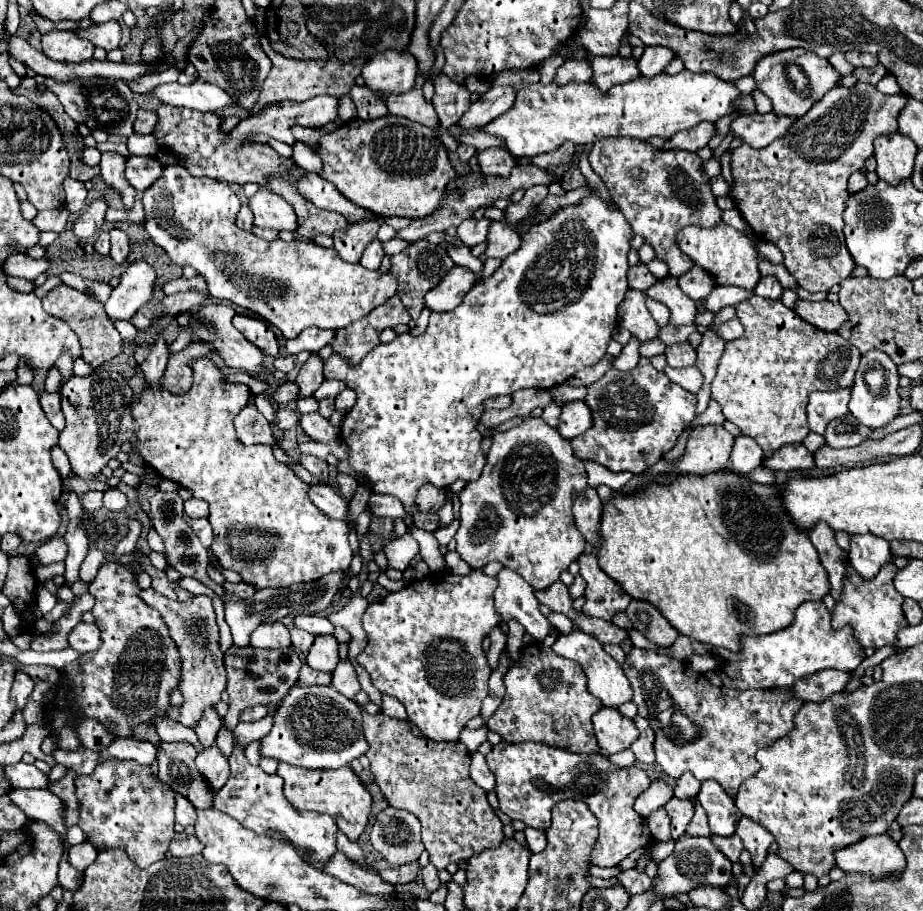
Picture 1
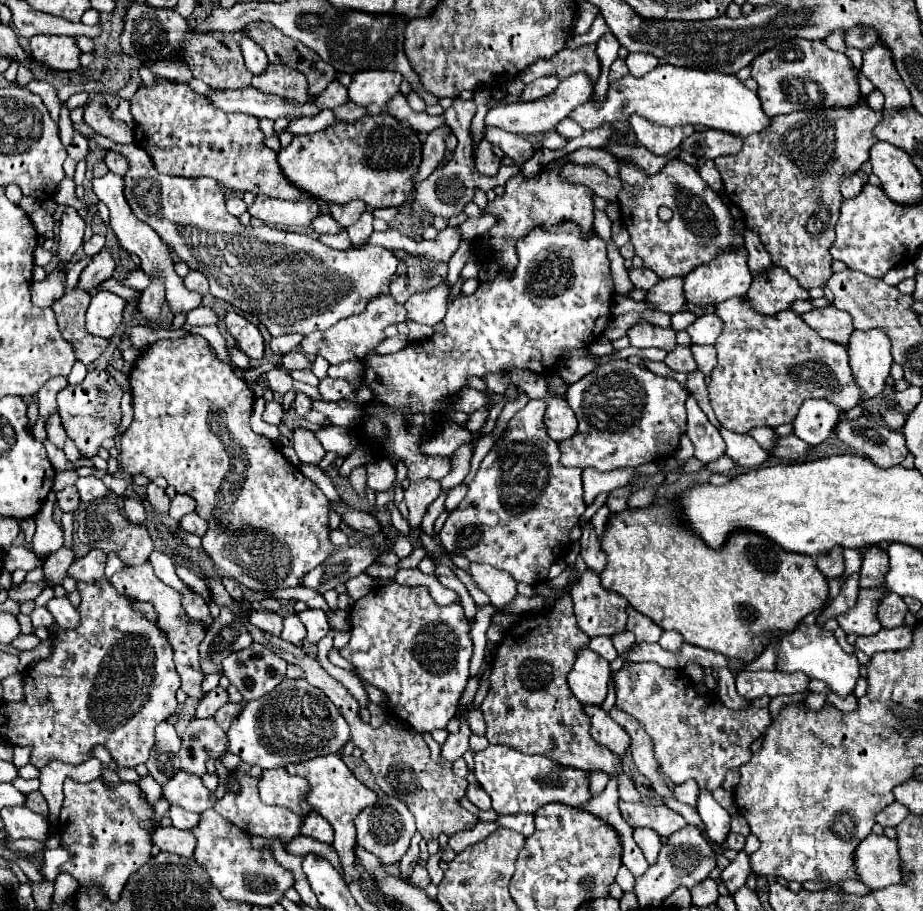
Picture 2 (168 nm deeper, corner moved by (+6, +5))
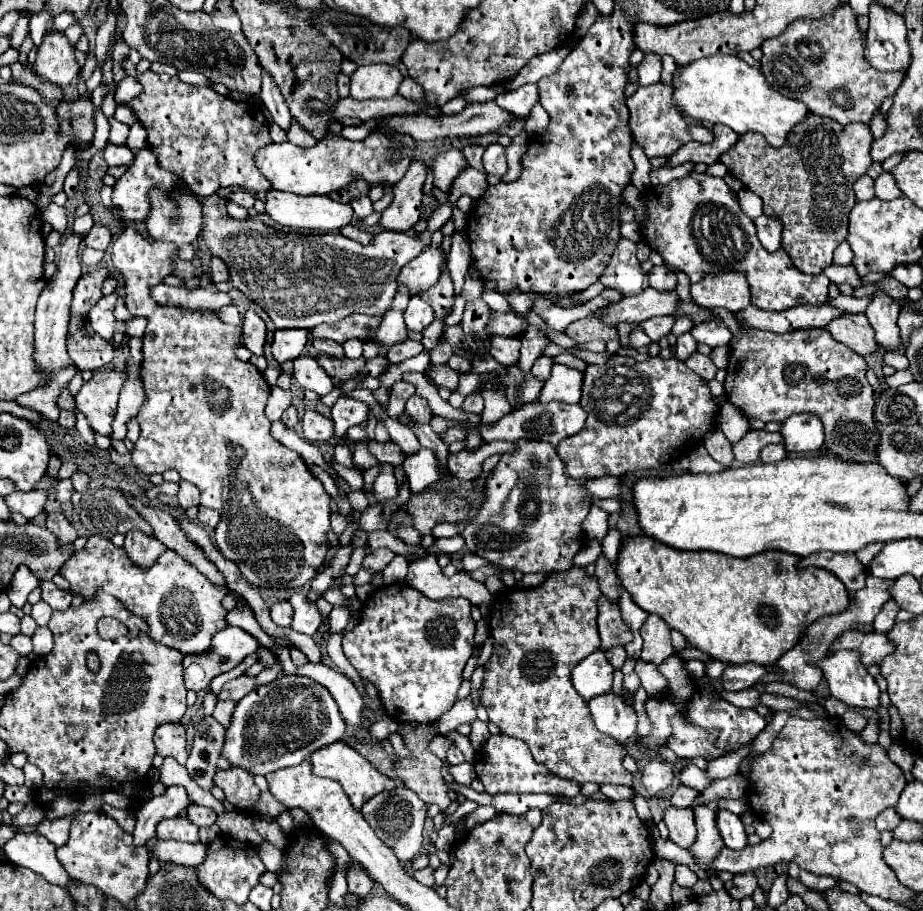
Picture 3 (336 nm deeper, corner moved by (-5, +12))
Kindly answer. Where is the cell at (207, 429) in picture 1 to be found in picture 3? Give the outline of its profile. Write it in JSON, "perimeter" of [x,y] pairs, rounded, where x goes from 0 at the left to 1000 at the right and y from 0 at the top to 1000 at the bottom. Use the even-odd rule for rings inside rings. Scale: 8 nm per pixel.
{"perimeter":[[[127,227],[121,228],[121,235],[134,245],[135,254],[120,271],[120,286],[127,302],[133,306],[140,344],[159,350],[153,412],[159,438],[148,456],[153,480],[142,497],[144,510],[159,521],[190,515],[194,517],[196,526],[218,537],[218,554],[235,559],[242,568],[233,581],[235,600],[244,611],[257,618],[259,627],[274,644],[326,647],[341,633],[356,607],[356,596],[352,589],[352,585],[359,581],[354,539],[350,537],[348,528],[335,519],[324,497],[311,493],[291,477],[294,464],[287,460],[285,449],[294,427],[276,401],[263,398],[255,390],[255,383],[261,379],[263,361],[244,357],[233,341],[207,341],[198,337],[172,335],[164,326],[164,317],[177,311],[179,304],[194,304],[198,308],[209,306],[213,302],[211,289],[198,286],[192,271],[185,267],[161,267],[155,262],[151,254],[135,245]]]}

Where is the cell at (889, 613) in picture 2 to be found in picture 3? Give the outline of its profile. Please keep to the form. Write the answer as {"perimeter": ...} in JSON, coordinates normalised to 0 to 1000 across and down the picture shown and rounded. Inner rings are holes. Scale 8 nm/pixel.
{"perimeter":[[[965,658],[963,662],[959,662],[957,666],[954,666],[954,671],[950,673],[950,677],[948,677],[948,682],[946,682],[946,690],[950,693],[950,695],[959,695],[959,690],[965,690],[967,686],[970,686],[970,675],[972,675],[972,671],[974,671],[974,666],[972,666],[972,662]]]}

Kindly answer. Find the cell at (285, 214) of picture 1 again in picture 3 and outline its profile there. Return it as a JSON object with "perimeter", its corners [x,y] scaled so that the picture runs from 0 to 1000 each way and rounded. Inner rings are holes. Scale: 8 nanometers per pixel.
{"perimeter":[[[294,207],[289,210],[289,221],[287,221],[287,229],[289,236],[302,245],[304,249],[313,249],[313,251],[335,251],[335,254],[365,254],[372,247],[378,247],[382,240],[382,229],[378,223],[367,223],[356,218],[354,214],[320,214],[320,212],[309,212],[309,210],[300,210]]]}

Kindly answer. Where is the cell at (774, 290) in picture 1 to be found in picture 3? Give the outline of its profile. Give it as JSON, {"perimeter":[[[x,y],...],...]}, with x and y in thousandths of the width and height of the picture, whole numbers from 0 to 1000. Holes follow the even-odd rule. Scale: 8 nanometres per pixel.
{"perimeter":[[[827,234],[818,240],[818,249],[820,249],[820,260],[831,276],[842,276],[846,271],[846,251],[848,249],[842,238],[833,238]]]}

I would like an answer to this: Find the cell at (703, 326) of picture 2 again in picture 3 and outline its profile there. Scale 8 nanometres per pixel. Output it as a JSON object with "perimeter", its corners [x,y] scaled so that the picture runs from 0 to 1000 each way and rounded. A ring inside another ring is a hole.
{"perimeter":[[[768,352],[768,357],[753,357],[749,361],[749,368],[755,377],[764,377],[768,381],[781,381],[781,379],[790,379],[792,374],[792,363],[779,355],[779,352]]]}

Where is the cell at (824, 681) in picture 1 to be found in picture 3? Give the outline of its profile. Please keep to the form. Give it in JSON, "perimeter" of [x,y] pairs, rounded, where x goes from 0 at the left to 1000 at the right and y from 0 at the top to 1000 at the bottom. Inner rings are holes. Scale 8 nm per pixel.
{"perimeter":[[[788,730],[781,741],[781,750],[785,759],[805,759],[824,748],[831,737],[831,732],[822,730]]]}

